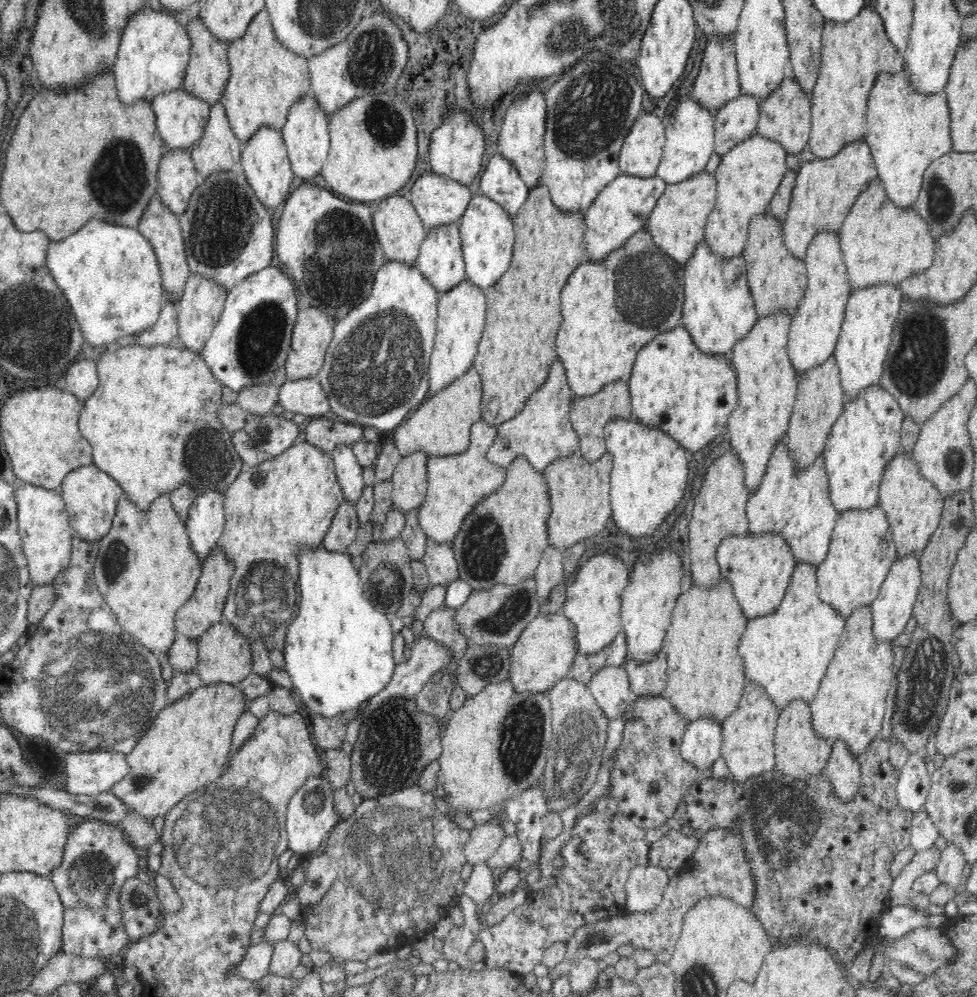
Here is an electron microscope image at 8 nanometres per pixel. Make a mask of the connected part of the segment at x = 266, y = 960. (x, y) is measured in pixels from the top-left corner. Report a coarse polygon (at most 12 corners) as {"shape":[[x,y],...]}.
{"shape":[[274,943],[250,946],[238,964],[238,977],[264,979]]}

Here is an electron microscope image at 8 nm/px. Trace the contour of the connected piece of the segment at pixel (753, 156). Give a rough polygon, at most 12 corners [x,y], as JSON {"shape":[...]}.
{"shape":[[757,134],[716,168],[704,241],[740,256],[754,216],[787,171],[779,142]]}

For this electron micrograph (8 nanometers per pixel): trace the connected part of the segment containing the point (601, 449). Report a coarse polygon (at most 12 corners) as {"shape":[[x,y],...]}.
{"shape":[[628,379],[588,398],[574,396],[569,420],[578,452],[596,462],[607,452],[610,418],[632,415]]}

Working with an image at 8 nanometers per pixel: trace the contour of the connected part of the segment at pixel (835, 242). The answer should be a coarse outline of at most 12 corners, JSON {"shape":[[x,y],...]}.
{"shape":[[816,234],[792,316],[798,374],[835,354],[851,292],[839,234]]}

